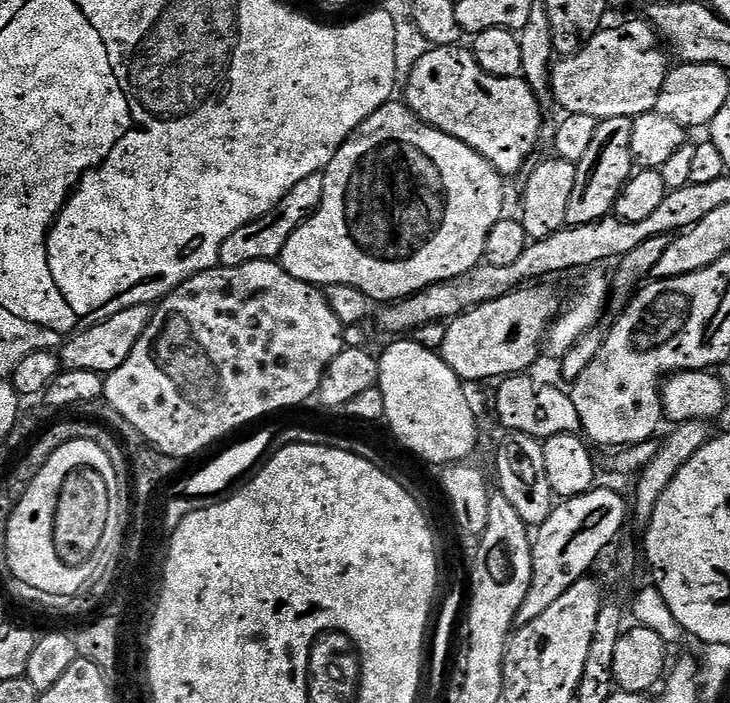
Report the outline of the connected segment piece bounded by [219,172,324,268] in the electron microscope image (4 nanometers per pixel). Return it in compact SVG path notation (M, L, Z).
M321 173L310 174L310 178L302 178L294 190L287 192L279 202L266 214L259 216L254 222L246 222L242 230L234 230L226 242L222 242L219 267L233 268L246 266L246 262L262 262L263 260L276 260L282 254L282 246L302 226L304 220L310 219L316 212L316 207L322 202L324 178Z

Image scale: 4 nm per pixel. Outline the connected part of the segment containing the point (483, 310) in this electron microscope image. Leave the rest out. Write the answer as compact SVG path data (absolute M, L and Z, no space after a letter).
M521 286L515 292L508 292L502 298L494 298L494 302L480 304L463 312L453 320L447 321L444 337L440 340L438 353L441 358L454 370L454 374L463 382L470 380L488 380L491 376L503 378L527 373L533 363L542 355L544 336L549 326L562 311L560 300L552 288L544 286Z

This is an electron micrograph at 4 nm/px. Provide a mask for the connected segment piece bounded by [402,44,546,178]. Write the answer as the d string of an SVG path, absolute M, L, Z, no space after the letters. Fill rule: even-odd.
M454 44L442 46L441 48L429 47L428 52L423 54L422 58L419 58L417 64L414 66L413 73L410 74L407 83L403 85L402 92L403 90L403 103L408 105L409 110L412 111L423 124L428 124L432 128L437 128L446 134L450 134L450 138L458 138L458 142L466 142L466 146L470 146L470 150L482 154L482 158L486 158L486 162L490 162L490 166L494 166L494 170L505 178L511 178L515 172L522 171L521 173L523 173L525 171L524 163L531 158L532 151L536 148L536 143L541 143L542 129L546 124L546 121L540 117L541 97L536 96L532 87L520 76L515 76L514 78L498 78L494 74L486 74L486 70L482 70L482 66L478 66L478 62L472 57L472 53L467 47Z

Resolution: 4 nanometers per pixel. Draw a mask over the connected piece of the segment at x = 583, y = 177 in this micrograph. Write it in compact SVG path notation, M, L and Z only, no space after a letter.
M633 117L610 118L596 125L596 133L586 155L576 165L574 191L570 193L570 203L566 209L569 225L589 224L609 215L616 207L618 194L626 186L634 171L634 161L630 150L630 136L634 134Z

